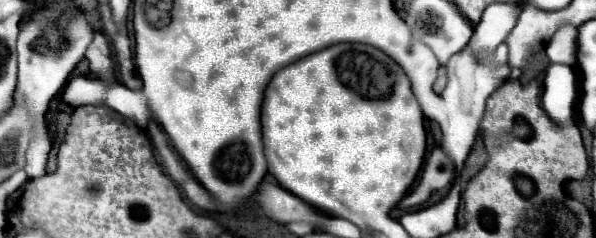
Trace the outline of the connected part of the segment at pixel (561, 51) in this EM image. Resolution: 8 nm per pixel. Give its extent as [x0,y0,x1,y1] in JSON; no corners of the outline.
[545,26,577,66]

